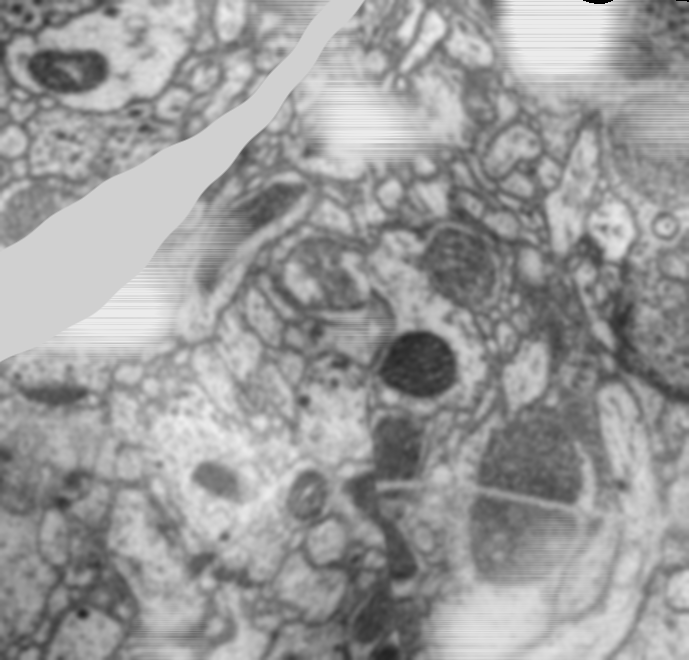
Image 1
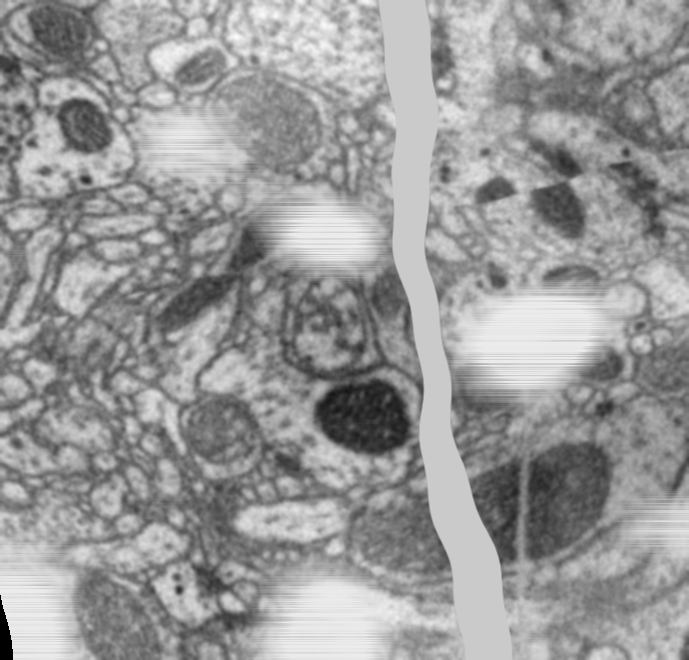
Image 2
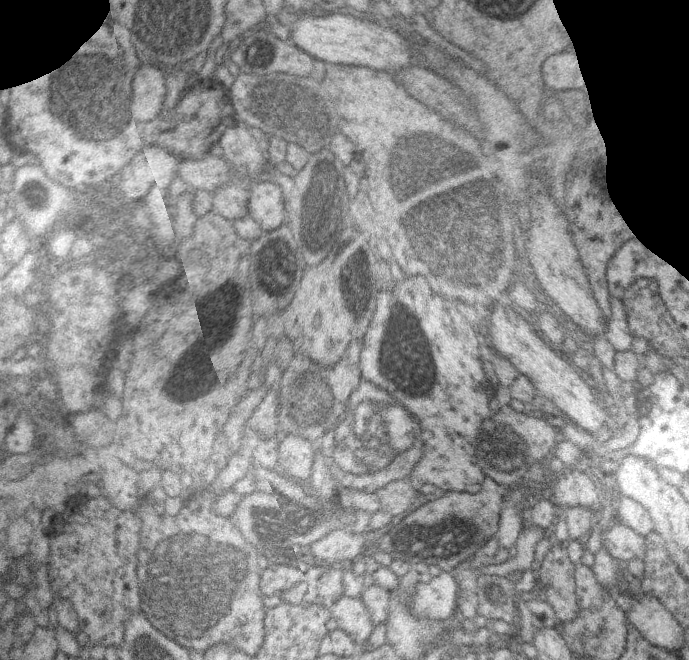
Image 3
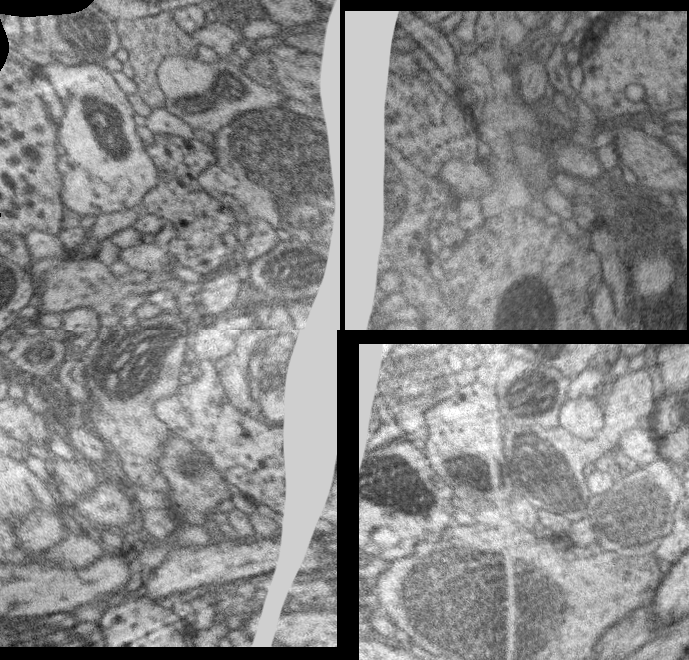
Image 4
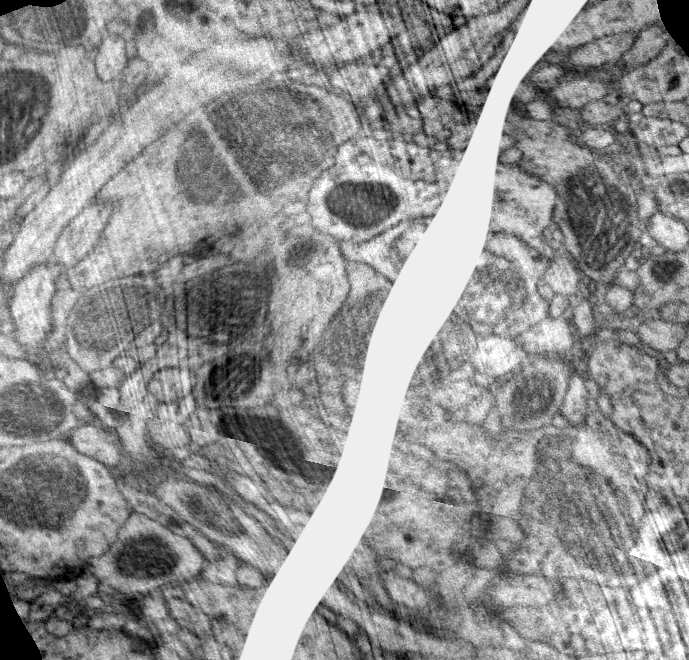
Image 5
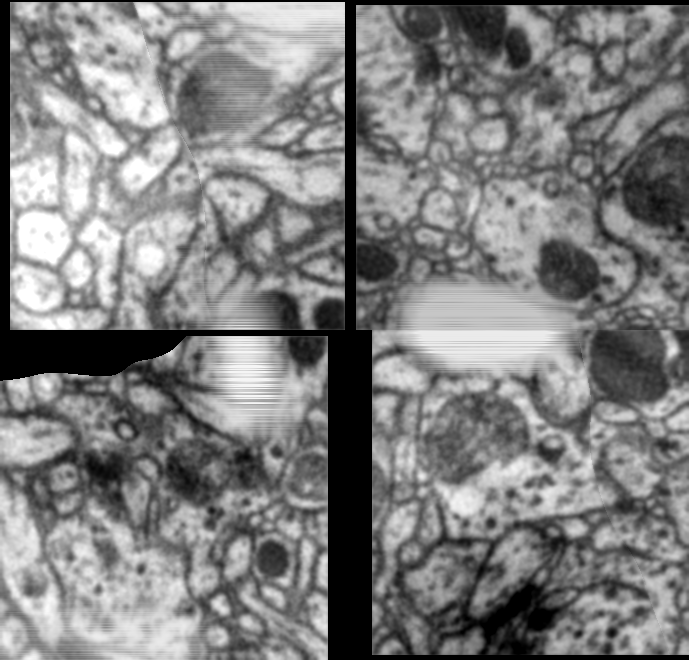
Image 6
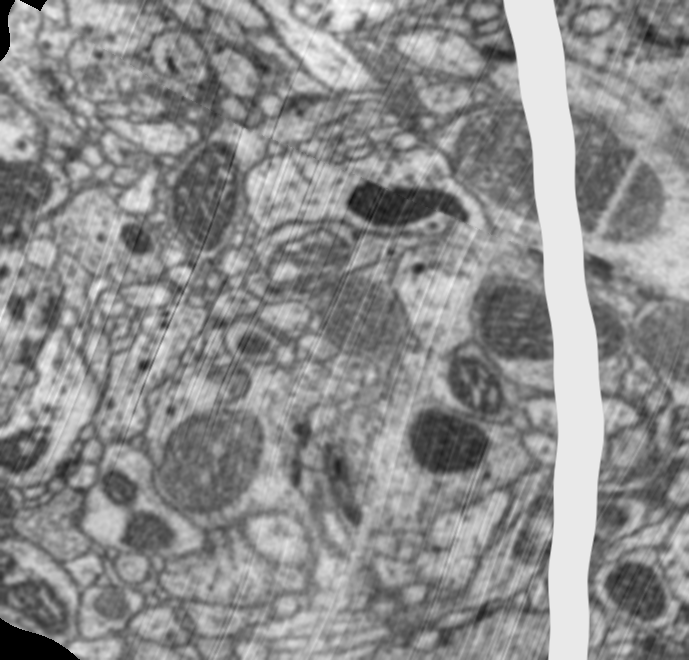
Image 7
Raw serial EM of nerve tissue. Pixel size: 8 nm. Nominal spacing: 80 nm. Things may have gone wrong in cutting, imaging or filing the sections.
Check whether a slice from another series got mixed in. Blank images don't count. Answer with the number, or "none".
6

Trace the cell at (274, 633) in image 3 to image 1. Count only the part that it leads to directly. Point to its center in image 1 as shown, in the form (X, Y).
(67, 144)

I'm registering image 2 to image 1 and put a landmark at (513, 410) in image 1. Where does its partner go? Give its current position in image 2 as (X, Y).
(377, 509)

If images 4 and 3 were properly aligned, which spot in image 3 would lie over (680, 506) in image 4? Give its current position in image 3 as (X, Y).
(258, 72)

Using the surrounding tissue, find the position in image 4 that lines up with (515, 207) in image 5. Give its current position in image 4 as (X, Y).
(206, 420)

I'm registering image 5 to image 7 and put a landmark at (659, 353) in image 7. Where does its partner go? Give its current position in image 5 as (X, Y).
(132, 325)

